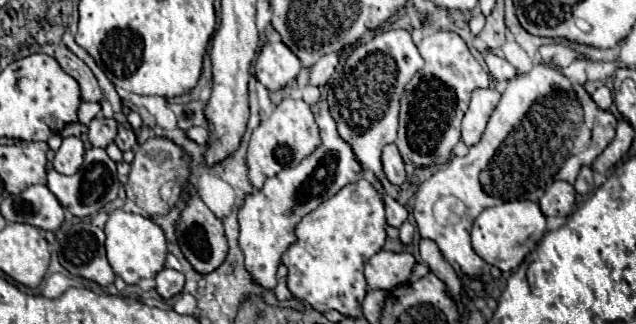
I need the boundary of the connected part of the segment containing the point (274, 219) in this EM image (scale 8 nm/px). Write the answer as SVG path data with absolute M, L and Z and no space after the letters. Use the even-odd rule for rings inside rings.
M318 111L316 123L320 127L322 145L300 165L282 169L272 179L266 179L262 189L254 189L250 195L246 195L242 207L238 209L238 245L244 253L244 265L252 277L268 289L276 287L276 269L282 253L296 241L296 223L300 223L300 219L314 211L322 201L336 195L344 185L362 177L362 169L354 159L350 145L340 139L330 111Z

